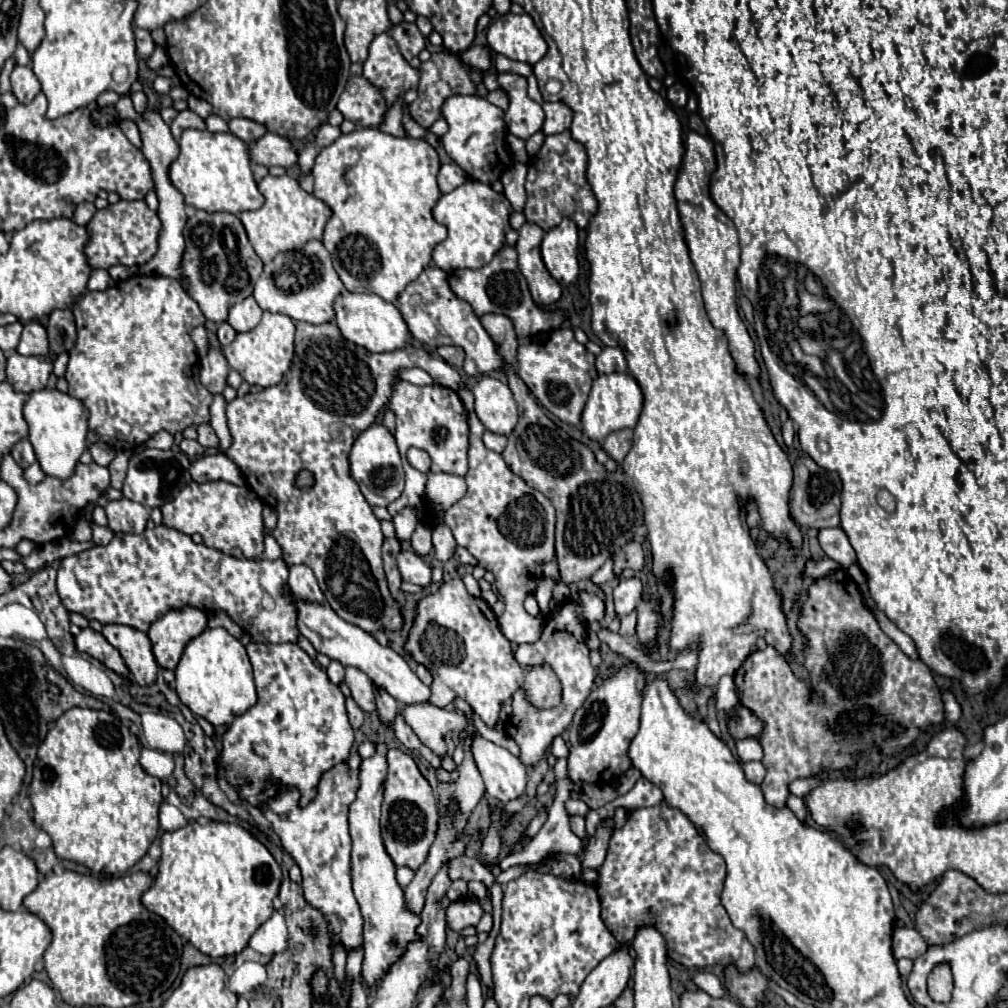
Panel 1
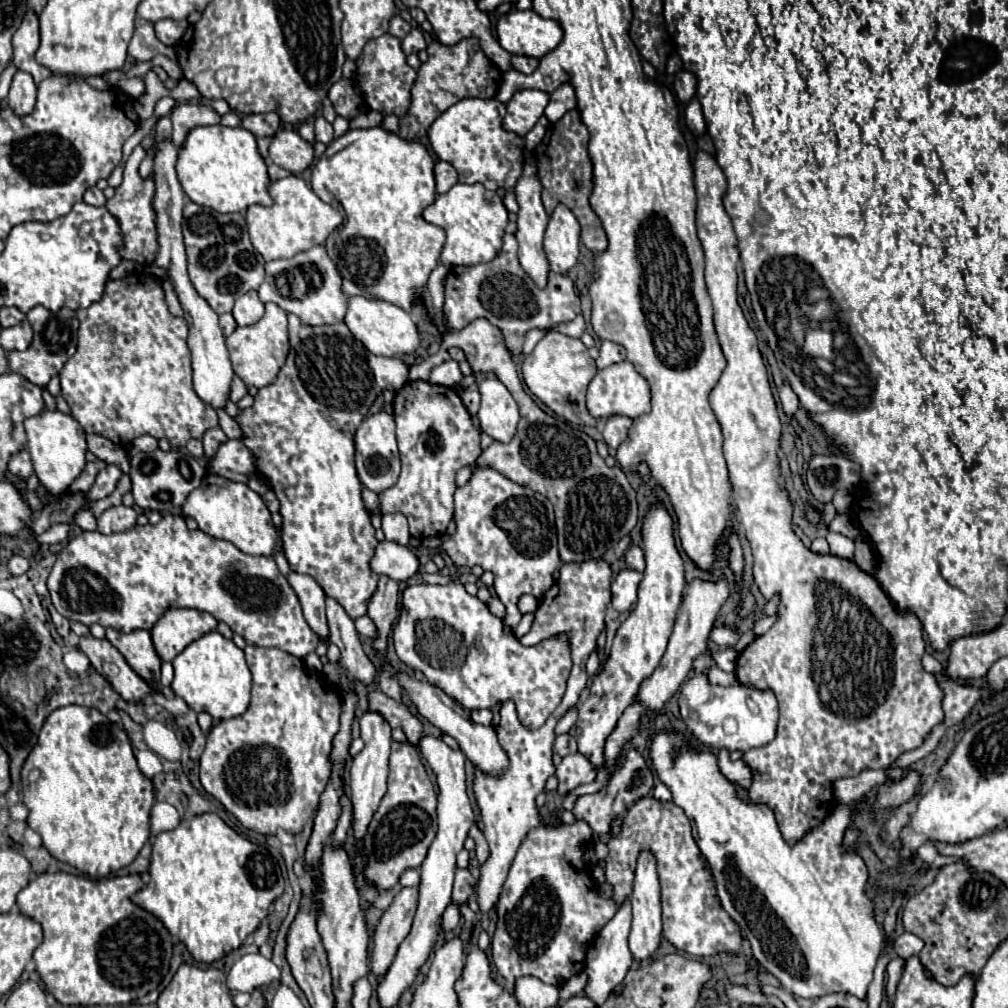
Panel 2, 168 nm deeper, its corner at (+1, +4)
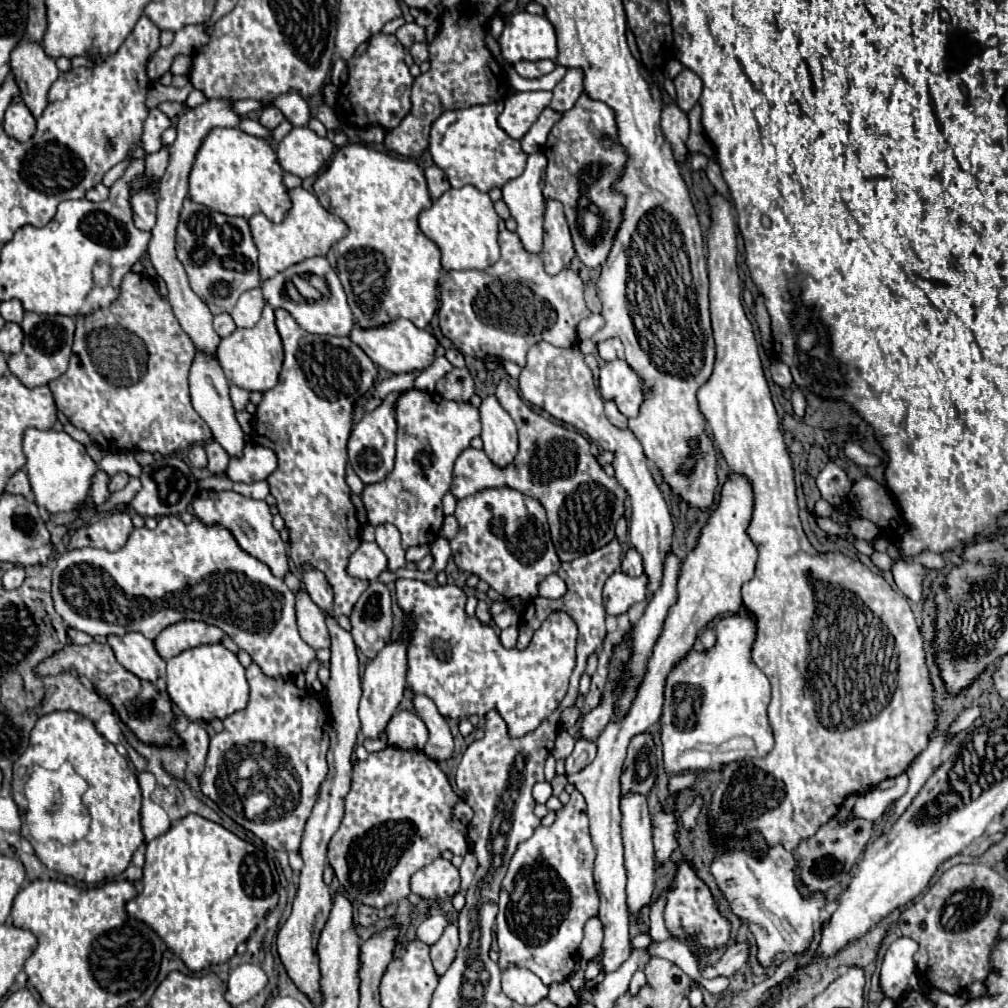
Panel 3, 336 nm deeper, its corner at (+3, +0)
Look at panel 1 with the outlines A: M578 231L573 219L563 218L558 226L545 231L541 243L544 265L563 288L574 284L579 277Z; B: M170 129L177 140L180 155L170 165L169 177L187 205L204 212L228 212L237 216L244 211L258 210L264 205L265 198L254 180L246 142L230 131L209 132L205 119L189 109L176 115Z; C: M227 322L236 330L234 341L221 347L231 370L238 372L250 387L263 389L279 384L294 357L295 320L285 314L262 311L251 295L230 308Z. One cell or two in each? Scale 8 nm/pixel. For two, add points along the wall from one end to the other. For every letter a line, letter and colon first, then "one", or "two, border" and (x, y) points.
A: one
B: two, border (207, 129), (187, 128), (177, 140)
C: two, border (263, 311), (258, 323), (253, 328), (236, 333)

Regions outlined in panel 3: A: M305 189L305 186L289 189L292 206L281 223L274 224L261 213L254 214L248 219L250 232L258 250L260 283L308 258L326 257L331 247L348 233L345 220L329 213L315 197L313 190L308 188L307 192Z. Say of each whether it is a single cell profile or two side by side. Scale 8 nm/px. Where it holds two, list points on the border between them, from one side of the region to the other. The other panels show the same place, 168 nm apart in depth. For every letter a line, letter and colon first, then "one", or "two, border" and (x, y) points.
A: one

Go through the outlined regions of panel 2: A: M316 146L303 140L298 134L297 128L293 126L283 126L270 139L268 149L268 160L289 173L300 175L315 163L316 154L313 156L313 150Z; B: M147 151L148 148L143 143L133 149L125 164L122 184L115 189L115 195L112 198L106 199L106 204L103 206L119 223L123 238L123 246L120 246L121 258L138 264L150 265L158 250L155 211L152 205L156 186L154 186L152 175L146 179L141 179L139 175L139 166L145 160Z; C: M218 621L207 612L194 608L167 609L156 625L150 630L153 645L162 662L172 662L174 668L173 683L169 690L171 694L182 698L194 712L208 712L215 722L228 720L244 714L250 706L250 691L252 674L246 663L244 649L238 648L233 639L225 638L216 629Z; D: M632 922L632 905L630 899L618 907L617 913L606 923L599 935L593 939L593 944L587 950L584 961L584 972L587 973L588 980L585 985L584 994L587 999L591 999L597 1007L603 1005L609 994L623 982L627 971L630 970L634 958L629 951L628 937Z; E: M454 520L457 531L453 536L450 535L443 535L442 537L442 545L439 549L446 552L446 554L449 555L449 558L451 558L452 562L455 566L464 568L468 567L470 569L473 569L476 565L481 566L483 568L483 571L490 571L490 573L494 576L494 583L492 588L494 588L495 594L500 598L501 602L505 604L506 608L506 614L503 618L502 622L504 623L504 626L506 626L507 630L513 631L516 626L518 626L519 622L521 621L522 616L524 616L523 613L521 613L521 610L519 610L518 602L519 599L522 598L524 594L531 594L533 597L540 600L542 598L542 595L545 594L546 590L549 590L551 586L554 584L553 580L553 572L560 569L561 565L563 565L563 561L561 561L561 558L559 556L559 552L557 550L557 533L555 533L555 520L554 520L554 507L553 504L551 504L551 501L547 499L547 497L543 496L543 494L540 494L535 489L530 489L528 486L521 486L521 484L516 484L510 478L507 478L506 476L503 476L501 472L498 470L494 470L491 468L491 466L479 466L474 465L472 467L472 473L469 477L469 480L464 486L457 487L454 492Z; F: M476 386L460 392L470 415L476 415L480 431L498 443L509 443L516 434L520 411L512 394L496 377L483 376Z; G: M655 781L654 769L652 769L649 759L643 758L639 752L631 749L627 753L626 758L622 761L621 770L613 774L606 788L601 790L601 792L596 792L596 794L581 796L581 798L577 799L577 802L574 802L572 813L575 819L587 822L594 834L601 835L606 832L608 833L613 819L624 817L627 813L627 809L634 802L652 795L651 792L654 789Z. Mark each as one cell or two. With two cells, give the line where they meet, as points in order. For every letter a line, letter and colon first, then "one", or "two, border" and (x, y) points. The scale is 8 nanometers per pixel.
A: one
B: one
C: two, border (216, 629), (208, 631), (191, 641), (172, 661)
D: one
E: one
F: two, border (476, 385), (479, 394), (477, 414)
G: one

